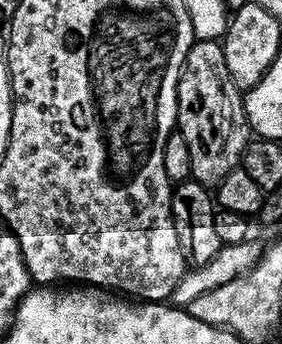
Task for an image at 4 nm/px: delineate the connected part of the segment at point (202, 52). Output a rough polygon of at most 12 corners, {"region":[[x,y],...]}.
{"region":[[196,40],[176,91],[191,179],[241,167],[250,129],[220,40]]}

